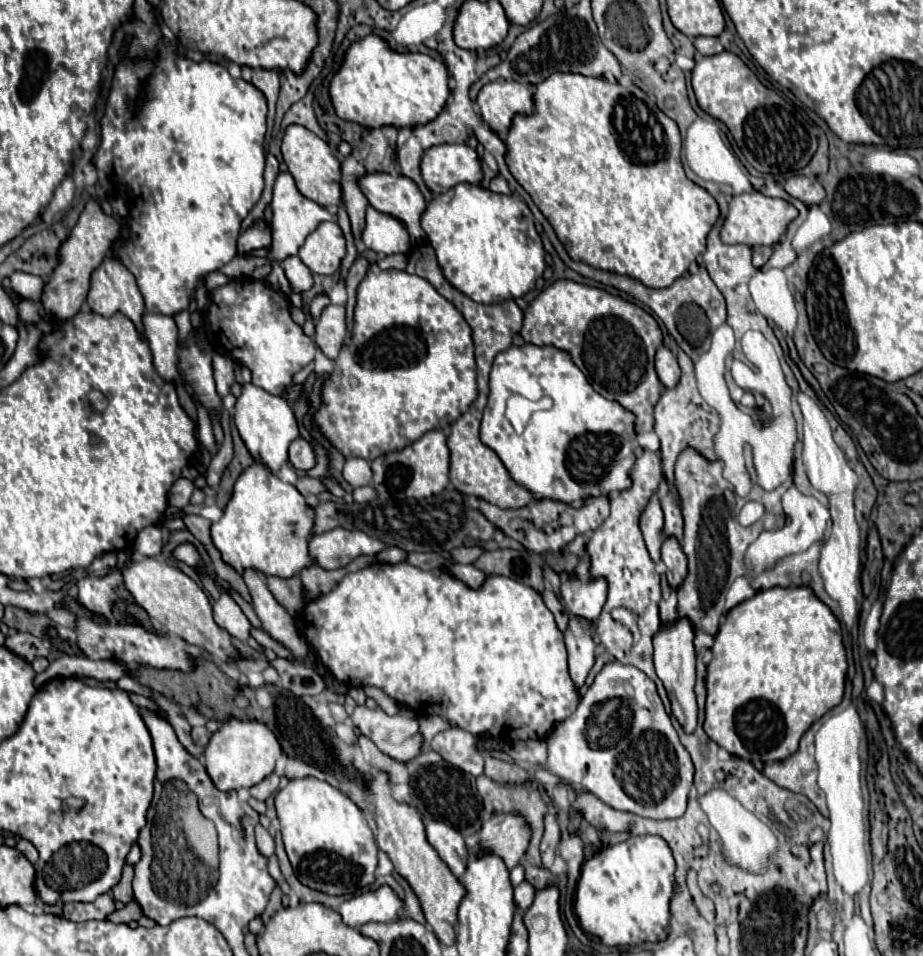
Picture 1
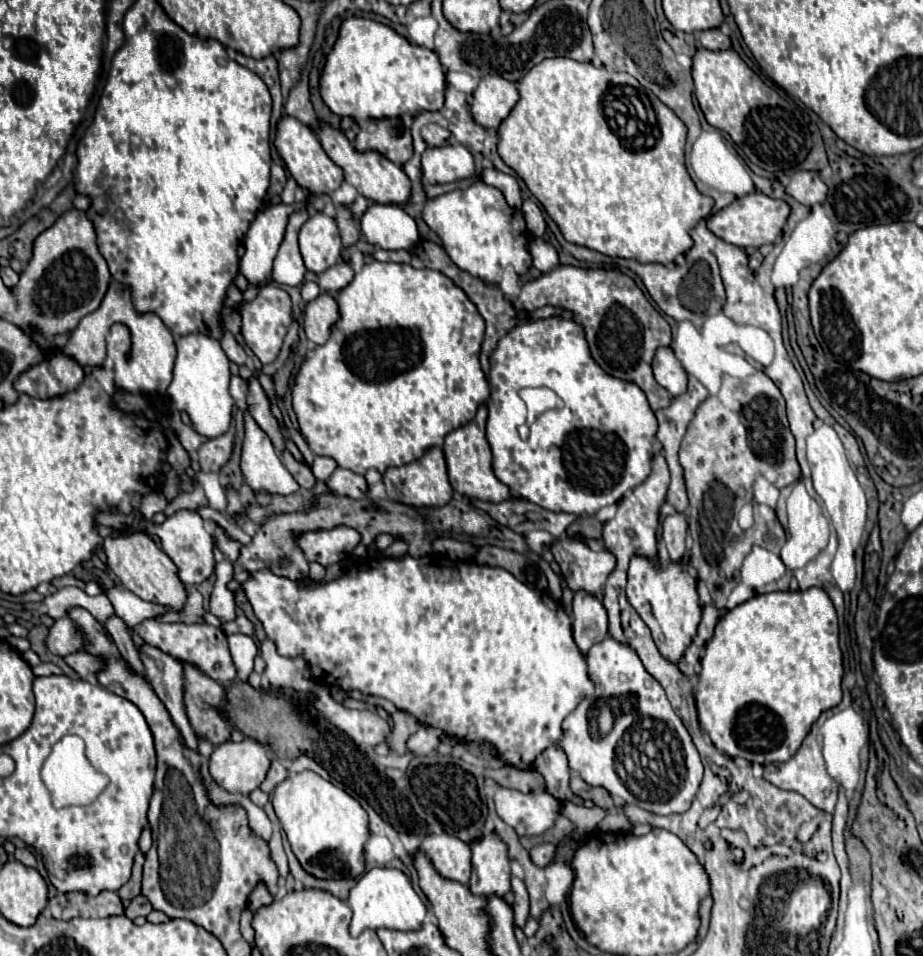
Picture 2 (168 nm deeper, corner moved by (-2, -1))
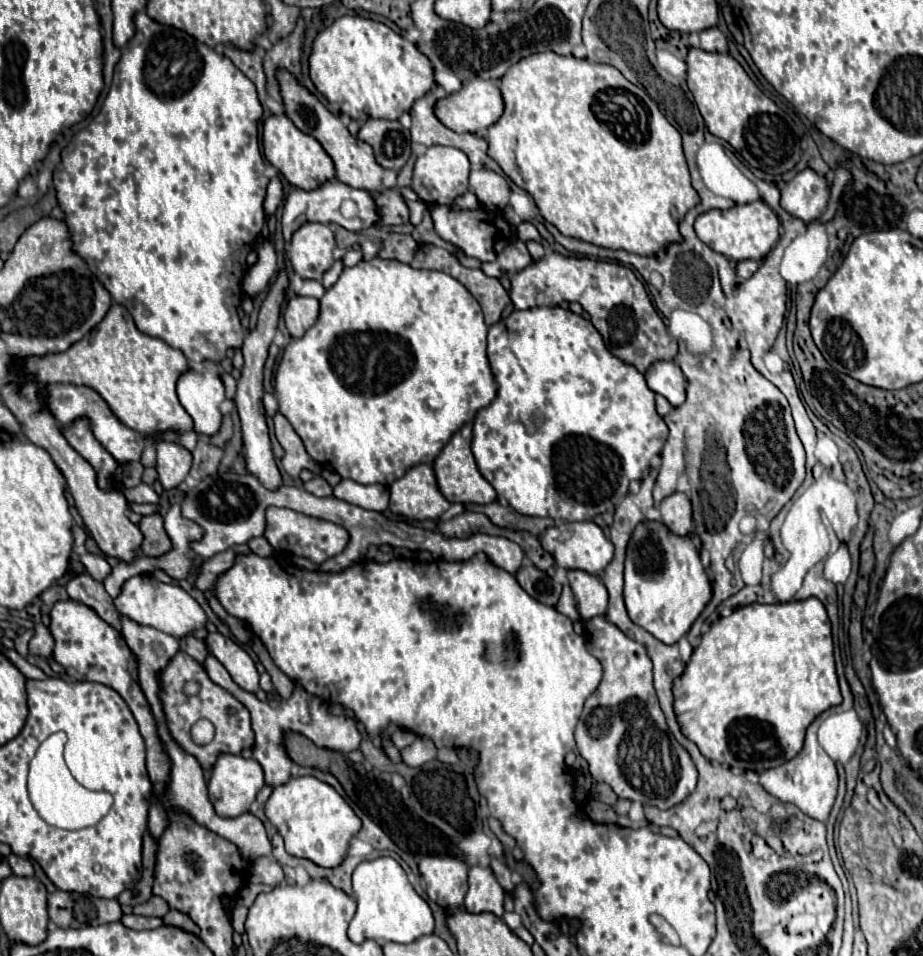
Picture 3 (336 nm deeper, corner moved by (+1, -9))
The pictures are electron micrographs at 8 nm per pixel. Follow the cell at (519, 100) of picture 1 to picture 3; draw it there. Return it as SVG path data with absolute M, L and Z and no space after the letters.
M475 78L469 84L465 84L459 92L455 92L455 94L439 100L435 104L435 114L453 132L471 132L471 134L477 134L477 132L485 132L489 126L493 126L501 118L503 106L505 104L503 104L503 96L499 92L499 86L495 82L491 82L491 80Z

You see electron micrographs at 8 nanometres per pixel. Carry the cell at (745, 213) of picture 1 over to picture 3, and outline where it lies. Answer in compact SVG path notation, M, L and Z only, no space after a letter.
M755 200L751 204L737 204L729 210L711 210L699 216L695 222L695 232L709 248L727 256L729 260L739 262L751 258L759 262L779 240L779 220L763 200Z

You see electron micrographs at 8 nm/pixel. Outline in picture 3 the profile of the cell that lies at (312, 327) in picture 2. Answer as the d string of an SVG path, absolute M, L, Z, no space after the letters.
M295 296L289 300L287 310L285 310L285 324L293 338L303 336L303 332L307 332L307 328L311 328L315 320L319 320L319 300L317 298Z

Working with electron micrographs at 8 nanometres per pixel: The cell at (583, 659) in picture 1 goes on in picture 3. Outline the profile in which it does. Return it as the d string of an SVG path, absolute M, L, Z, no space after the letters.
M569 570L567 580L577 600L577 612L583 622L591 616L605 616L607 612L607 590L599 576L591 576L581 570Z

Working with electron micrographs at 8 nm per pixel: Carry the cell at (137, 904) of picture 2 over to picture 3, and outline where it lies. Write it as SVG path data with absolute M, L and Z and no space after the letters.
M153 896L151 900L147 900L147 904L139 904L139 906L133 908L133 914L139 914L139 916L163 918L167 912L169 912L169 908L167 908L167 904L159 896Z

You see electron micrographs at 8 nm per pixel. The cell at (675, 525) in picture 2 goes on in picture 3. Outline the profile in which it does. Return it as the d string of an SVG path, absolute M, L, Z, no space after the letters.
M675 492L673 496L665 498L659 510L669 532L673 532L675 536L687 536L691 532L691 502L683 492Z

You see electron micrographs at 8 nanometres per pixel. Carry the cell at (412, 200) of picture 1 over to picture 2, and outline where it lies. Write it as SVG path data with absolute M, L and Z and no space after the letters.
M318 122L318 126L314 128L314 134L318 136L324 152L334 160L334 164L338 164L344 170L344 180L354 186L362 196L378 202L378 204L404 204L410 198L410 180L404 174L404 170L400 166L396 166L394 162L390 162L386 156L382 156L380 152L368 150L368 152L358 152L352 142L334 126L326 124L326 122Z

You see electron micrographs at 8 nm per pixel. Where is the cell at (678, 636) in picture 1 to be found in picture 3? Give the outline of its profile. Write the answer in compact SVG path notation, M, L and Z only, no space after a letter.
M641 522L627 546L625 560L625 606L629 618L663 644L677 644L711 598L711 584L703 570L699 552L689 536L673 536L663 524Z

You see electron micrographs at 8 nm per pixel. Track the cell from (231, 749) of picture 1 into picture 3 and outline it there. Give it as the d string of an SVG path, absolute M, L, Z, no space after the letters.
M223 754L213 766L211 778L209 778L209 800L219 816L239 816L251 808L255 802L257 792L265 786L263 782L263 768L255 758L243 758L239 754Z

